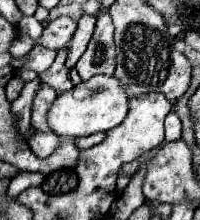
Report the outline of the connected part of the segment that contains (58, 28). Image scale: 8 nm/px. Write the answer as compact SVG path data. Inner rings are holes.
M58 17L58 19L50 21L42 33L42 45L48 49L54 49L54 51L66 49L76 27L78 27L78 23L72 17Z

